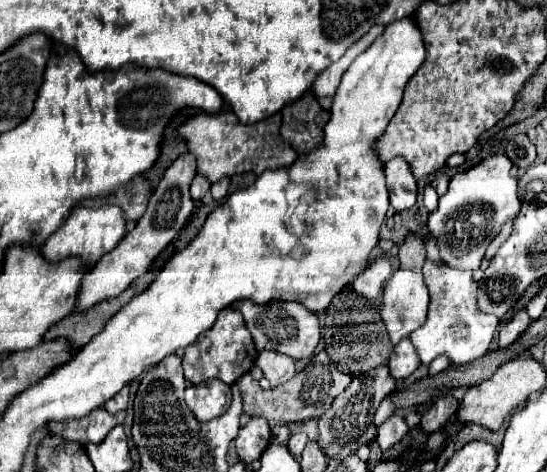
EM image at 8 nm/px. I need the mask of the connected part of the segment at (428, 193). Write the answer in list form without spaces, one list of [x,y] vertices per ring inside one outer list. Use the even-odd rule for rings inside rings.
[[[427,184],[425,186],[425,192],[423,192],[423,202],[425,202],[425,208],[431,212],[431,210],[435,210],[437,208],[437,200],[439,200],[439,196],[437,196],[437,192],[435,192],[435,188],[431,186],[431,184]]]

